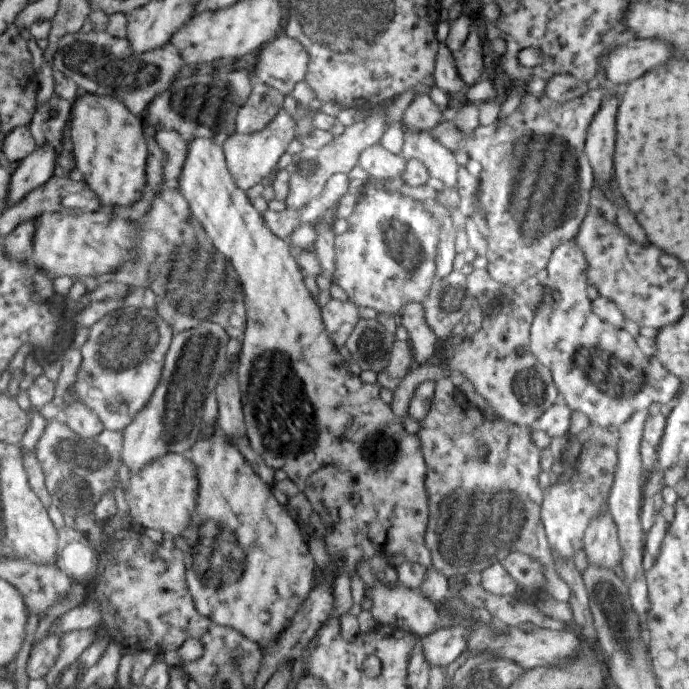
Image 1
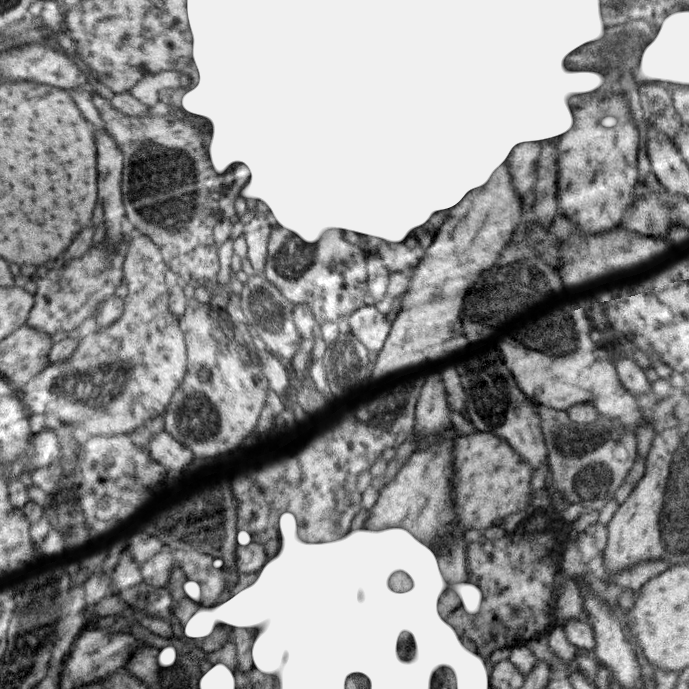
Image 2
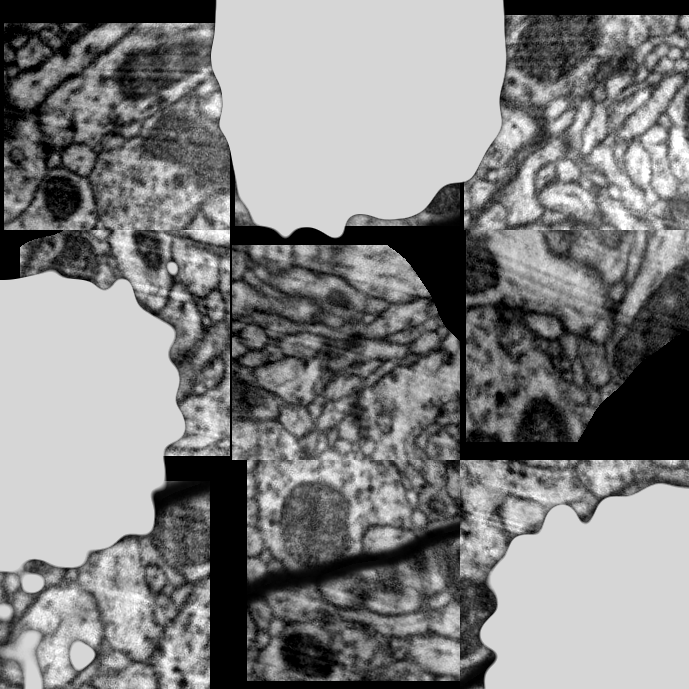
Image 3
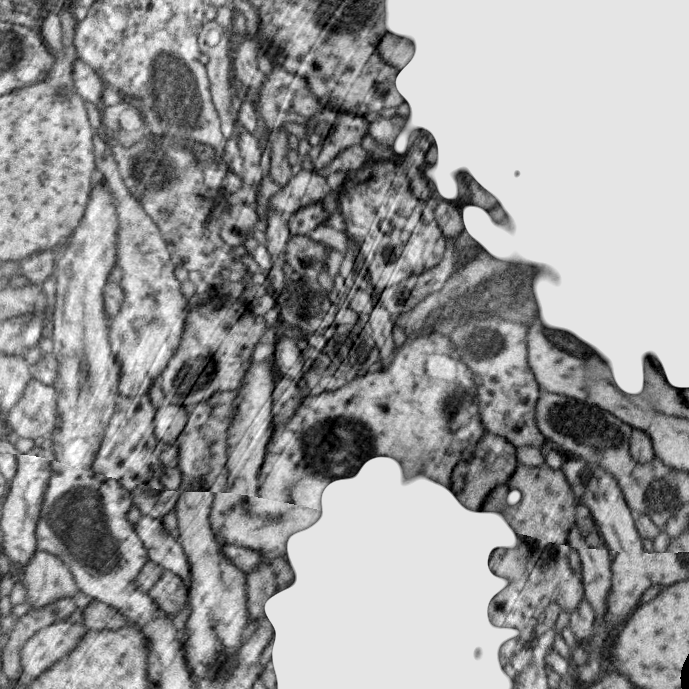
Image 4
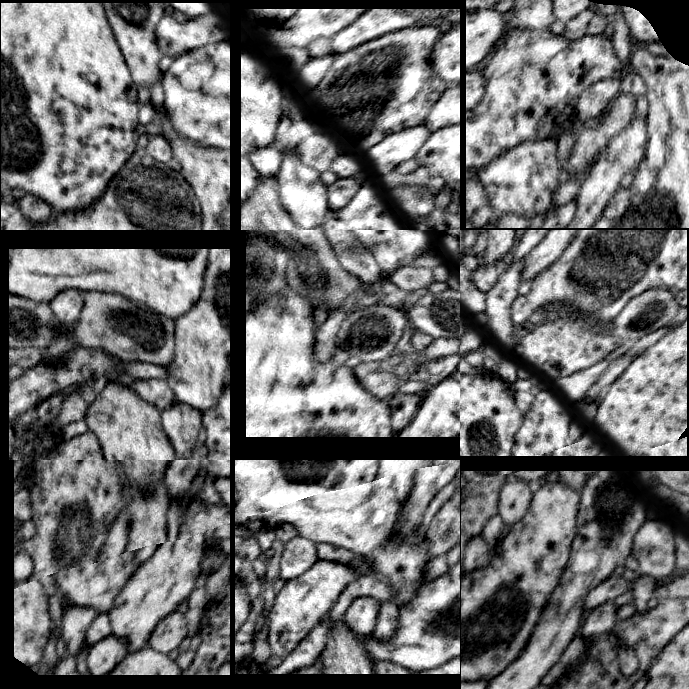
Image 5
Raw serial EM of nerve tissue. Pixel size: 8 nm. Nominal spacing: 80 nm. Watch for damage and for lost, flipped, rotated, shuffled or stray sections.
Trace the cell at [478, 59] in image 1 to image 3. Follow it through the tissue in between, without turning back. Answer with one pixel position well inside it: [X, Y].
[523, 205]

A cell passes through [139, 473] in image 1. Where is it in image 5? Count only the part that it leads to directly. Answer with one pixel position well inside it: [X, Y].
[139, 459]

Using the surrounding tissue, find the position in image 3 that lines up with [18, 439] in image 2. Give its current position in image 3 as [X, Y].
[10, 39]

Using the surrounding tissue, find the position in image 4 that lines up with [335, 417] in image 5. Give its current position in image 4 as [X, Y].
[343, 420]

